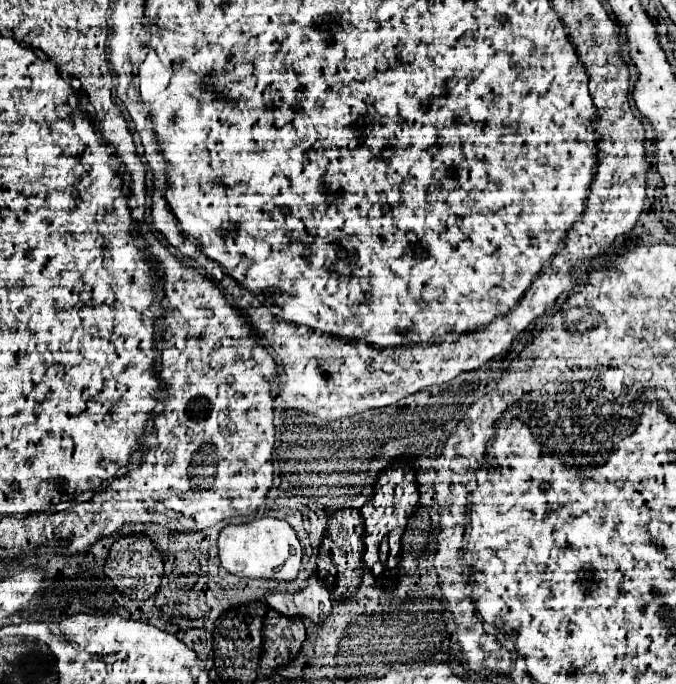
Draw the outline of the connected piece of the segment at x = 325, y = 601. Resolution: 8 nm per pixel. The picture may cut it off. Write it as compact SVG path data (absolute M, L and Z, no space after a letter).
M314 575L308 579L304 591L298 593L270 593L266 597L268 605L282 613L284 617L310 619L312 623L322 623L332 613L330 591L324 583Z

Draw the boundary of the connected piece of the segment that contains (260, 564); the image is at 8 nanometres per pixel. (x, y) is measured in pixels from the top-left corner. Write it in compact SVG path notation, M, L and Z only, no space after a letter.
M272 517L224 527L218 539L218 549L220 549L222 565L232 575L248 577L248 579L292 581L298 577L300 563L302 563L302 547L294 529L286 521L272 519Z

